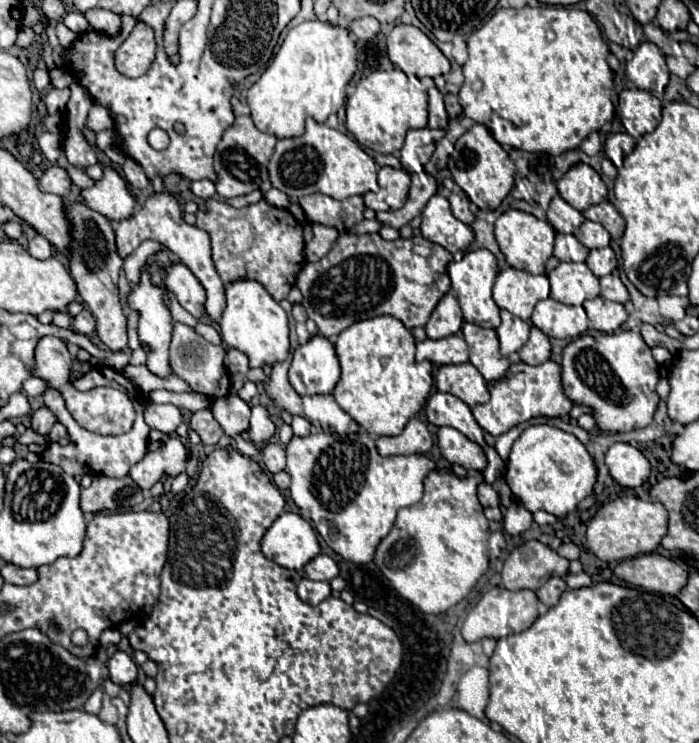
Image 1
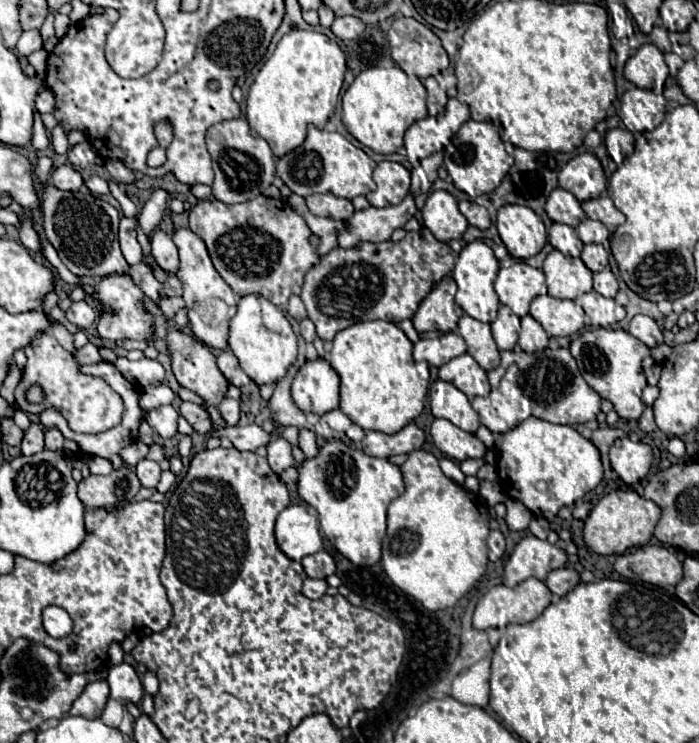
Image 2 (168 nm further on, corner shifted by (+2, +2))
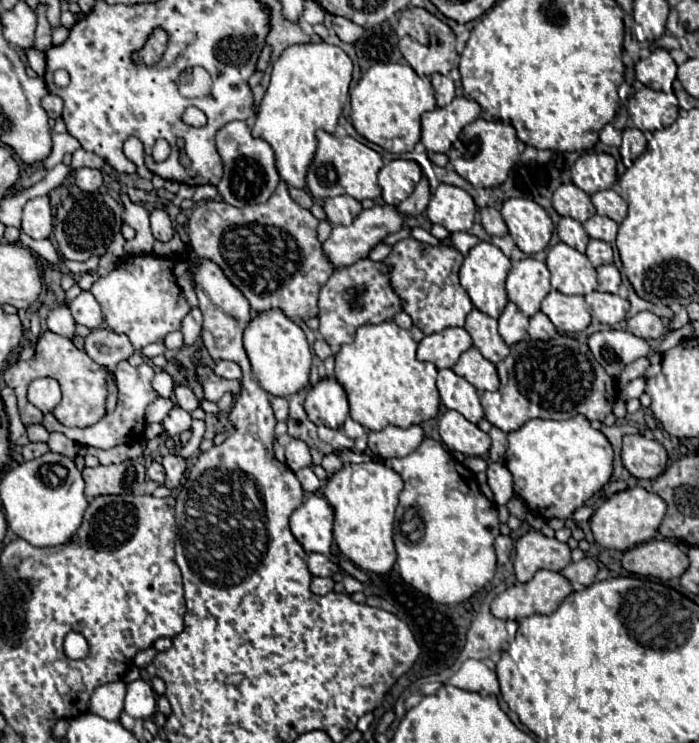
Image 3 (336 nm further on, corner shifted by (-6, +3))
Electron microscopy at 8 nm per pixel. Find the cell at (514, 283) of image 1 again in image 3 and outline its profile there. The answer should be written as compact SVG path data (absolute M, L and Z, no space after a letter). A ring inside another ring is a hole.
M525 258L519 264L511 268L505 280L507 296L513 304L521 308L525 316L533 316L539 312L541 300L549 294L551 284L549 284L549 270L545 262L539 262L535 258Z

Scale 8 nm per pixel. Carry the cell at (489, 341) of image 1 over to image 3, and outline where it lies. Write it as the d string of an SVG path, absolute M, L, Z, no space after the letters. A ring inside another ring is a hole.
M473 308L471 314L467 316L465 330L471 334L473 346L479 348L479 352L489 362L497 364L503 358L507 358L509 346L497 334L497 320L493 320L491 316L487 316L487 314L483 314L483 312L479 312L479 310Z

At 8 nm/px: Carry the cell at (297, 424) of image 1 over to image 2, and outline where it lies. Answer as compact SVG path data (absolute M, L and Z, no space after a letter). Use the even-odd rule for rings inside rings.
M301 429L299 431L299 447L303 449L307 459L315 457L319 453L319 447L317 447L317 441L315 441L315 433L309 431L309 429Z

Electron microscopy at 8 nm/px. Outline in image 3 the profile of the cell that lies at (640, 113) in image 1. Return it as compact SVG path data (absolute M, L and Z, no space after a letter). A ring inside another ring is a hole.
M671 84L671 92L657 92L657 90L651 90L653 88L643 88L639 92L635 92L631 98L629 98L629 116L633 120L633 124L639 130L649 130L649 132L655 132L655 130L661 130L661 128L667 128L671 126L679 116L679 104L677 97L673 92L673 84Z

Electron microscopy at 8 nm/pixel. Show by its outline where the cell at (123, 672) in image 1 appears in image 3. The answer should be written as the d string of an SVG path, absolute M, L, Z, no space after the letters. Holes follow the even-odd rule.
M145 680L127 682L125 712L133 718L151 718L157 710L157 700L153 688Z

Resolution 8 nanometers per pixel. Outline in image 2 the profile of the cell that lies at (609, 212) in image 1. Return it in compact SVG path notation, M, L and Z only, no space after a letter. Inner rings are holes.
M601 195L601 197L595 197L595 199L583 201L581 207L583 207L583 211L587 213L589 219L601 221L611 233L615 231L617 225L625 223L625 215L613 205L611 197L607 197L607 195Z

